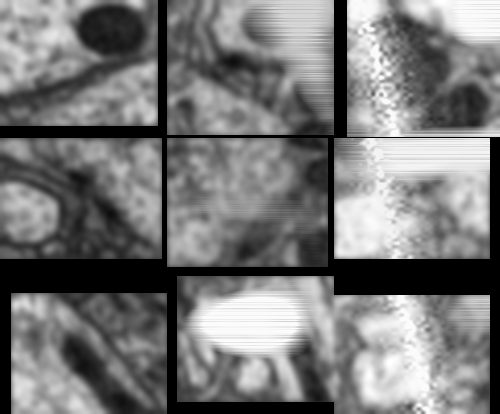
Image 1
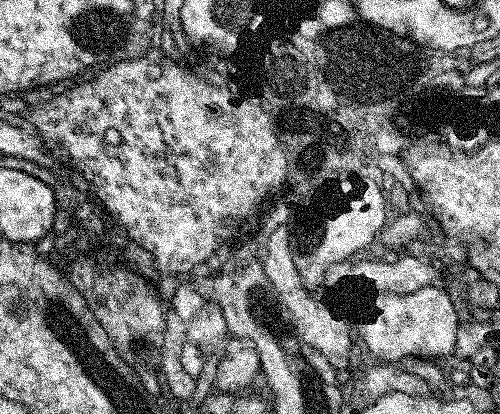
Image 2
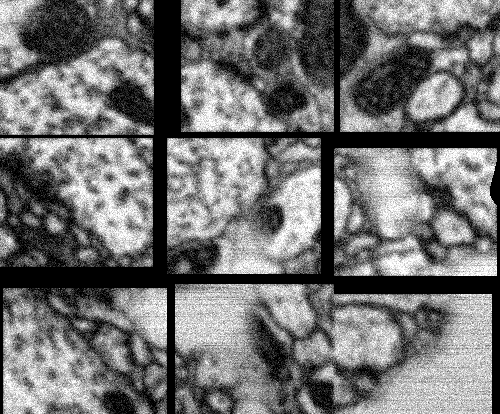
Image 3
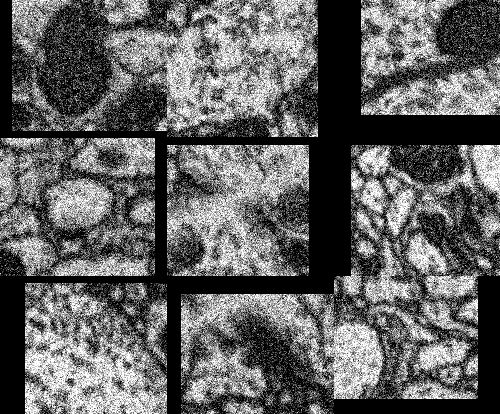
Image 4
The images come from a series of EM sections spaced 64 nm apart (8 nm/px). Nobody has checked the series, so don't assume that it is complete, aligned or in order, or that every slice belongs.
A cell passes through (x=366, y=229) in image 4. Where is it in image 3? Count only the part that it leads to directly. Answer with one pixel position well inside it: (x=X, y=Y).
(x=142, y=355)

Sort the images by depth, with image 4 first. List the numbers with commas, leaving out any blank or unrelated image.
4, 3, 1, 2

